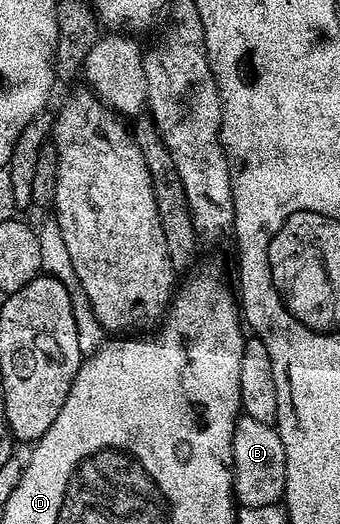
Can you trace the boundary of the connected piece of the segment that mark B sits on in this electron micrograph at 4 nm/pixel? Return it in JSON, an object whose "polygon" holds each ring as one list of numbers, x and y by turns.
{"polygon":[[250,415,238,417,232,438,233,490,240,507,260,507,278,504,284,499,286,488,286,454,283,440,276,427,255,422]]}

